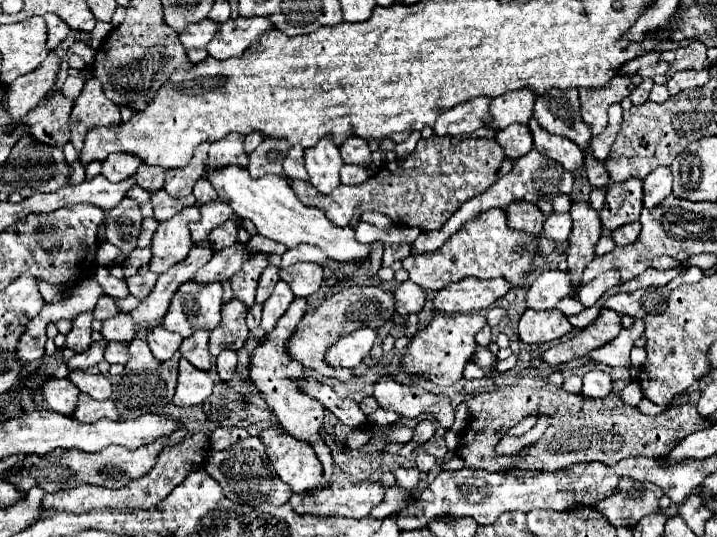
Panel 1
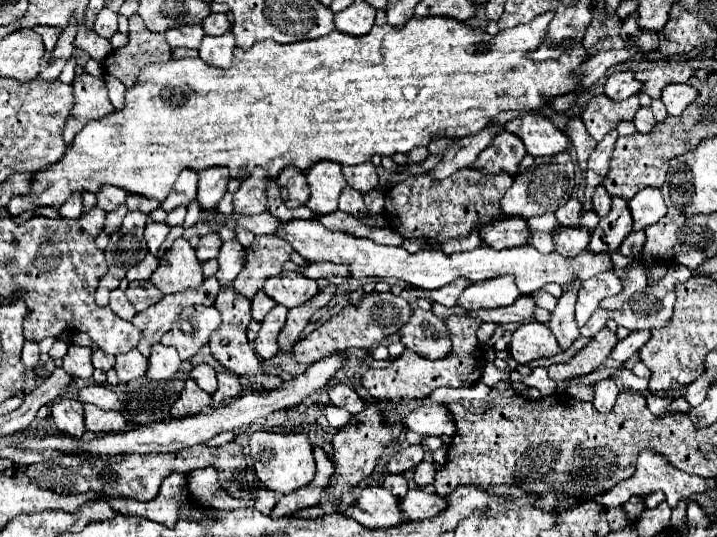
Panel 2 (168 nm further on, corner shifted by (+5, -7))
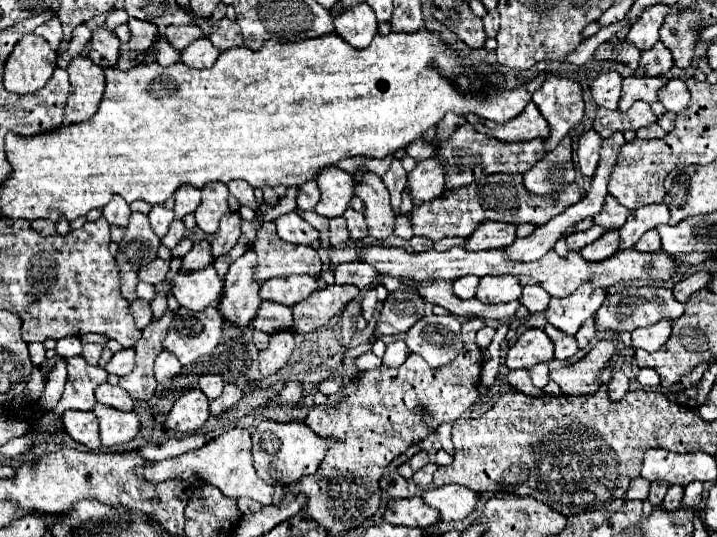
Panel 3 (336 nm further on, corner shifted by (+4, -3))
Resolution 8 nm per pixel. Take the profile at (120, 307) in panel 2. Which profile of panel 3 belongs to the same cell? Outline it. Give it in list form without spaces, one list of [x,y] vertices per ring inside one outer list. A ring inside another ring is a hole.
[[[136,299],[130,307],[134,319],[136,319],[136,327],[138,329],[144,329],[146,325],[150,325],[152,321],[152,309],[150,309],[150,303],[144,301],[144,299]]]

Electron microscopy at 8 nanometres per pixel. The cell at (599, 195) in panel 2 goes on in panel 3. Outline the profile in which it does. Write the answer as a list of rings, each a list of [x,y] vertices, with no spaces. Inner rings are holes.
[[[608,195],[602,211],[594,217],[594,223],[606,229],[620,229],[626,223],[628,215],[630,215],[630,209],[622,207],[618,201],[614,201],[614,197]]]

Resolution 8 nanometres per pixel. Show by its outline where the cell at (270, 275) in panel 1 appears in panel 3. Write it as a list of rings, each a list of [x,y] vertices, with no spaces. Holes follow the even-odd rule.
[[[262,301],[258,315],[254,319],[254,329],[264,331],[266,335],[274,335],[278,331],[294,331],[292,309],[286,305]]]

